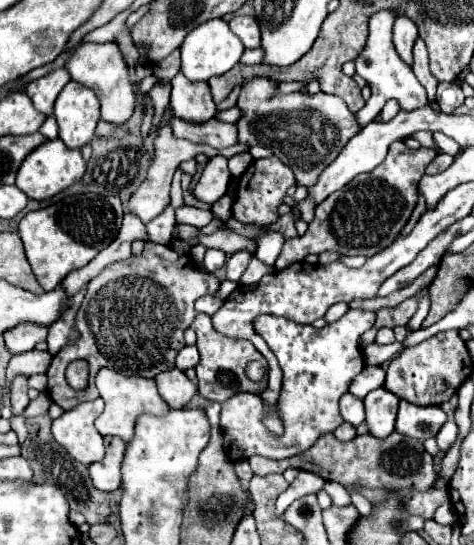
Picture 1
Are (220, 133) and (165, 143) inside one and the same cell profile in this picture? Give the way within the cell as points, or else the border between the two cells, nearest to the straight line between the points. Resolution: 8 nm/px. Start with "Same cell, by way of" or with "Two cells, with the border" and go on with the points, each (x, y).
Two cells, with the border (169, 122), (172, 134), (179, 139), (189, 140), (196, 144), (207, 144), (215, 149), (229, 148), (237, 144), (237, 142)

